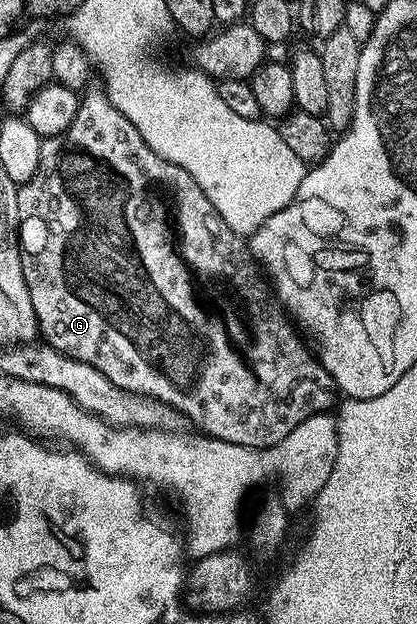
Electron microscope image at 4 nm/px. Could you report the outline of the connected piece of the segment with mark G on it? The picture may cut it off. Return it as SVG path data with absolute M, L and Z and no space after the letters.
M99 91L80 100L77 115L64 133L44 137L42 142L41 159L35 174L19 185L19 248L23 251L25 277L29 283L35 315L55 323L56 350L66 353L68 357L76 357L81 363L89 363L89 367L101 371L109 383L127 393L153 397L162 405L171 406L186 420L188 417L193 424L200 425L203 428L200 430L206 436L254 449L276 445L301 423L305 423L305 419L330 410L330 405L336 404L337 386L329 371L325 371L319 358L305 344L304 338L279 304L268 278L252 257L248 242L244 238L242 241L227 226L228 218L215 212L213 203L209 203L205 191L201 191L199 184L192 179L190 170L177 167L154 153L145 139L141 139L137 127L133 127L133 123L129 123L129 119L125 119L125 115L121 115L121 111L117 111L117 107L113 107L113 103Z

